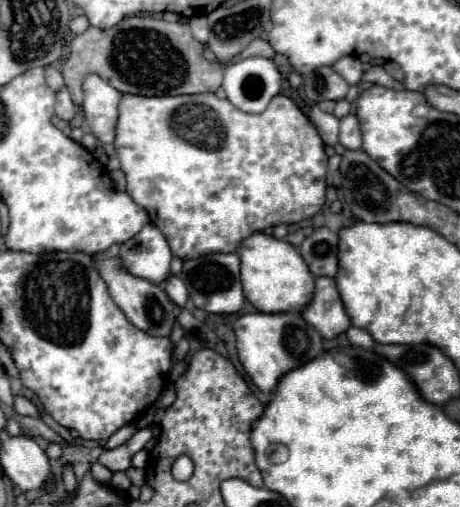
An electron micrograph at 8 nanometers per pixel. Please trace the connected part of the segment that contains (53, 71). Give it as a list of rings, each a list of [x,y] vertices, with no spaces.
[[[49,65],[45,67],[45,79],[47,79],[47,85],[53,89],[53,91],[59,91],[63,87],[63,75],[57,67]]]

